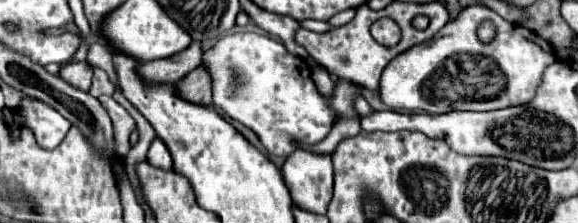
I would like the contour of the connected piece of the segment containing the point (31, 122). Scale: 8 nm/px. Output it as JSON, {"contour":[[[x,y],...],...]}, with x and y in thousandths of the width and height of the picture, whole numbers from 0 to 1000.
{"contour":[[[42,439],[31,502],[42,520],[42,565],[55,574],[73,664],[97,664],[125,565],[104,502],[59,439]]]}

